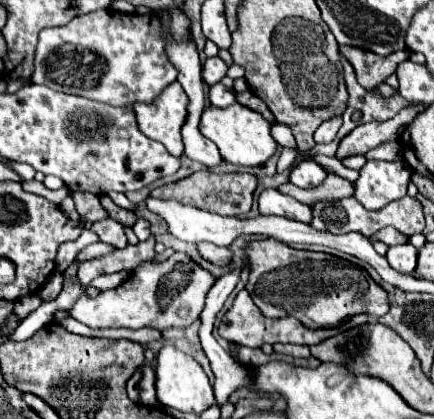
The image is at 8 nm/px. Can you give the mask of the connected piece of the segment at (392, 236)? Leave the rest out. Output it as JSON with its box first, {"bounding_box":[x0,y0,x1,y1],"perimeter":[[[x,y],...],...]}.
{"bounding_box":[375,227,409,247],"perimeter":[[[383,227],[381,231],[375,233],[375,239],[381,239],[383,243],[387,243],[389,247],[391,245],[401,245],[405,241],[409,241],[407,235],[401,235],[401,231],[397,231],[395,227]]]}

